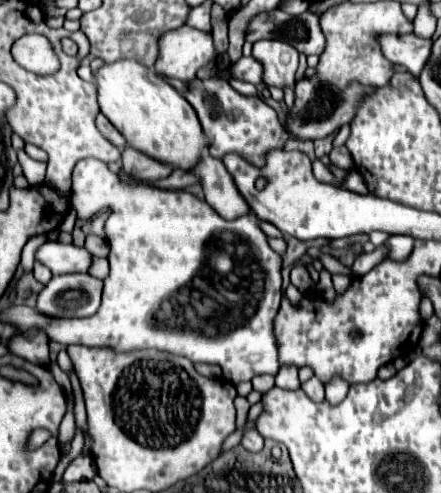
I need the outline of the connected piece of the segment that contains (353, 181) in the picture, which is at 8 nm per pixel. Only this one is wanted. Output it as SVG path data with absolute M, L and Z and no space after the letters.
M352 172L348 178L346 178L346 188L348 190L354 190L358 194L368 194L368 188L366 188L366 182L362 180L362 176L358 172Z

